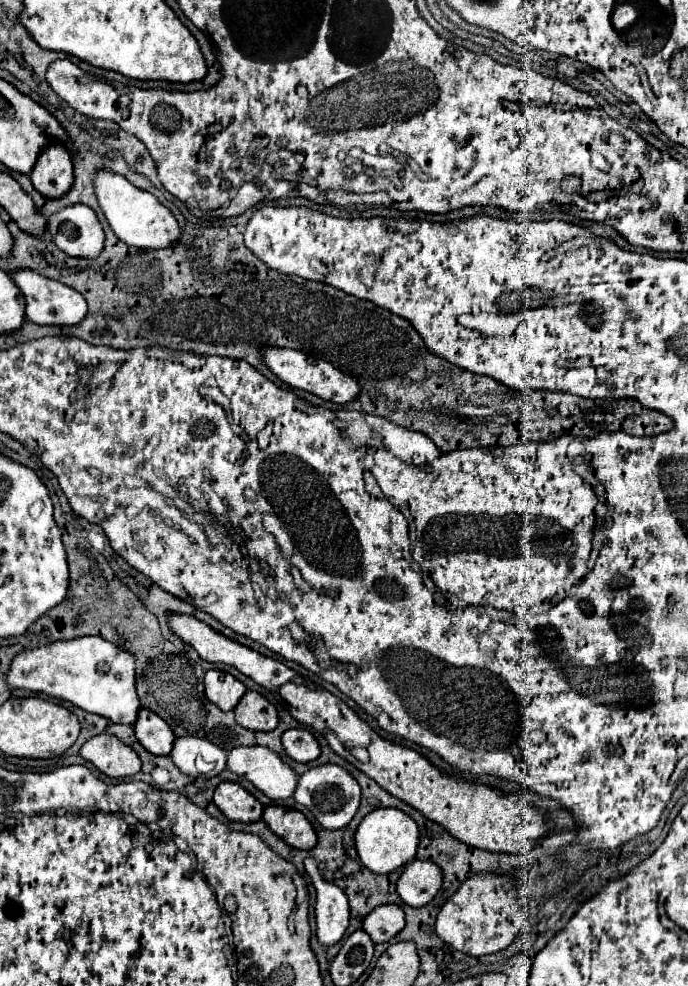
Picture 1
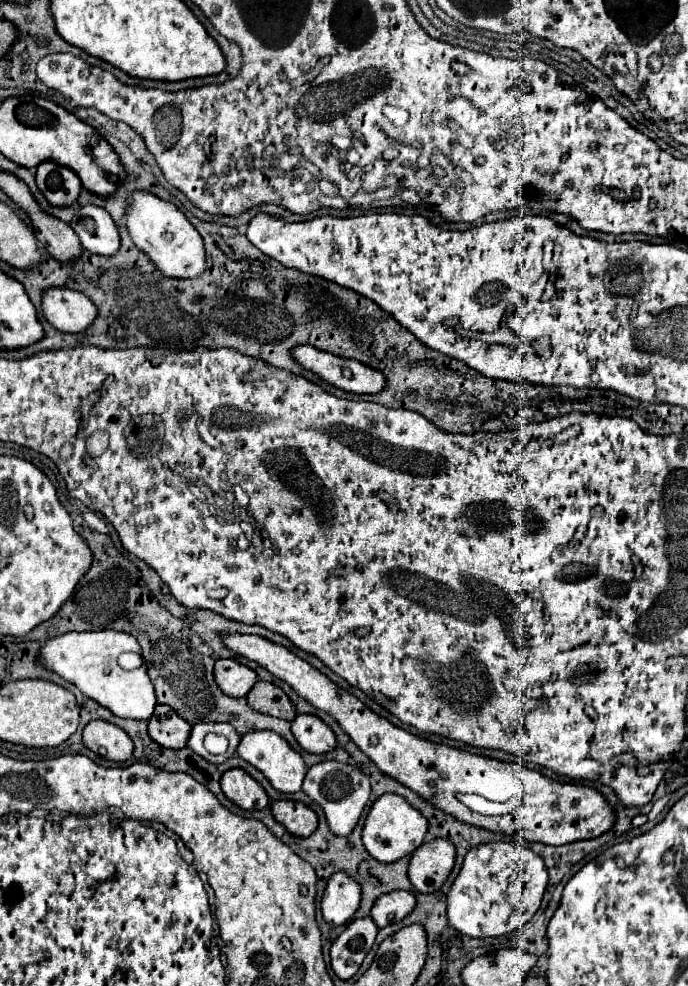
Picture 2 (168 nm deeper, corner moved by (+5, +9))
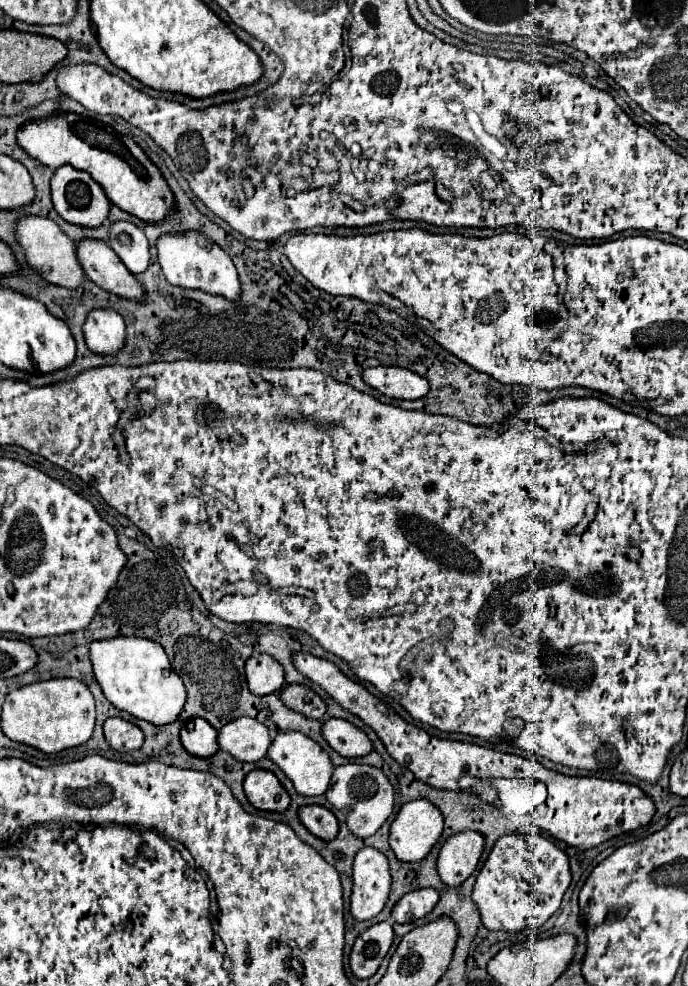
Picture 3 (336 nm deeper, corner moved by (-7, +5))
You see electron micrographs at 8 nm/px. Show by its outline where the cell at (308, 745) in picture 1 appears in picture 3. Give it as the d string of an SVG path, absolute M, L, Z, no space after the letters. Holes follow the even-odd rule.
M328 718L322 722L320 732L322 732L324 740L328 742L328 746L332 750L336 750L340 756L346 756L346 758L366 756L372 750L368 736L346 720Z

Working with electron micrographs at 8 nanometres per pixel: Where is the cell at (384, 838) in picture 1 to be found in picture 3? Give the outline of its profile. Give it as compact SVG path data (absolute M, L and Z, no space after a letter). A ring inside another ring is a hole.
M410 800L398 810L390 824L388 844L398 860L418 862L440 840L442 824L442 814L432 802Z

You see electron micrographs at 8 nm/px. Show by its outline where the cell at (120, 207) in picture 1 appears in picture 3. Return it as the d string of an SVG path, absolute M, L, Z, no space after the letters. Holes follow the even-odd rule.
M196 230L162 234L156 242L156 252L158 252L158 262L162 266L162 272L172 286L196 288L196 290L204 290L210 294L226 296L230 300L238 300L240 282L238 282L236 268L230 256L220 246L210 242L206 234L196 232Z

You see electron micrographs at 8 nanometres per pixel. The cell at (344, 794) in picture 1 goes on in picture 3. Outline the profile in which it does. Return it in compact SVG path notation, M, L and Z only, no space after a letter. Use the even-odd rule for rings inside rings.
M344 764L334 768L332 780L326 792L326 800L346 814L346 824L356 838L372 836L392 814L394 808L394 788L382 770L364 764Z

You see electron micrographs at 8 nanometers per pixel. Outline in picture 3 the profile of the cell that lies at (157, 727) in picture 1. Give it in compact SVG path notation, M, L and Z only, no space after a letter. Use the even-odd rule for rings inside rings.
M194 718L194 728L192 730L180 730L180 742L192 756L208 758L218 752L218 742L216 742L216 730L200 718Z

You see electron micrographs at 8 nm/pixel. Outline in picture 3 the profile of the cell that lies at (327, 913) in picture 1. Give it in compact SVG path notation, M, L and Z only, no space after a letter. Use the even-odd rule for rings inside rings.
M362 848L354 858L350 914L354 920L374 918L386 904L390 892L388 860L374 848Z

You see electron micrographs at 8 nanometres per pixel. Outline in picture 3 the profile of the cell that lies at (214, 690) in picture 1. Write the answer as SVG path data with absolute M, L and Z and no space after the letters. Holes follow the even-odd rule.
M268 654L250 656L244 668L246 668L246 682L252 694L272 694L280 690L284 684L282 666Z

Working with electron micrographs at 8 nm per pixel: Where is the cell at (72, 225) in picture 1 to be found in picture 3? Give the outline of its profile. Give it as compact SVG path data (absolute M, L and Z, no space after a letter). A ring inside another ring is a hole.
M112 222L108 246L120 256L132 274L140 274L150 264L148 240L140 228L130 222Z

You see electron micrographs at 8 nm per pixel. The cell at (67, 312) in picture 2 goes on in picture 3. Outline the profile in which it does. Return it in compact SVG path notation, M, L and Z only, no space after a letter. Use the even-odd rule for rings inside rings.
M96 308L88 312L84 322L84 338L92 352L96 354L116 354L124 346L124 320L112 308Z

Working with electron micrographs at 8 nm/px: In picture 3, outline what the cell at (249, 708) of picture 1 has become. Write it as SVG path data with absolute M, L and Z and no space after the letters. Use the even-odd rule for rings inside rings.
M290 684L280 690L280 700L284 700L284 706L292 708L294 712L300 712L306 718L322 720L326 714L324 702L306 686Z

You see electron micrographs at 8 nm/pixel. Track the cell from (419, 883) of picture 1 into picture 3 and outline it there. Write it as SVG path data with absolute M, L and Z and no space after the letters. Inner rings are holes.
M460 832L450 836L438 854L436 870L448 888L460 886L476 868L484 848L484 838L478 832Z

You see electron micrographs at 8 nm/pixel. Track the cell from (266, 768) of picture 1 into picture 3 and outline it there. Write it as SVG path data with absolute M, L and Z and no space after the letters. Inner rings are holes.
M302 732L276 734L272 738L272 748L268 748L268 758L292 780L298 794L320 796L326 792L334 766L332 766L328 754L316 742L312 742L308 736L304 736Z

